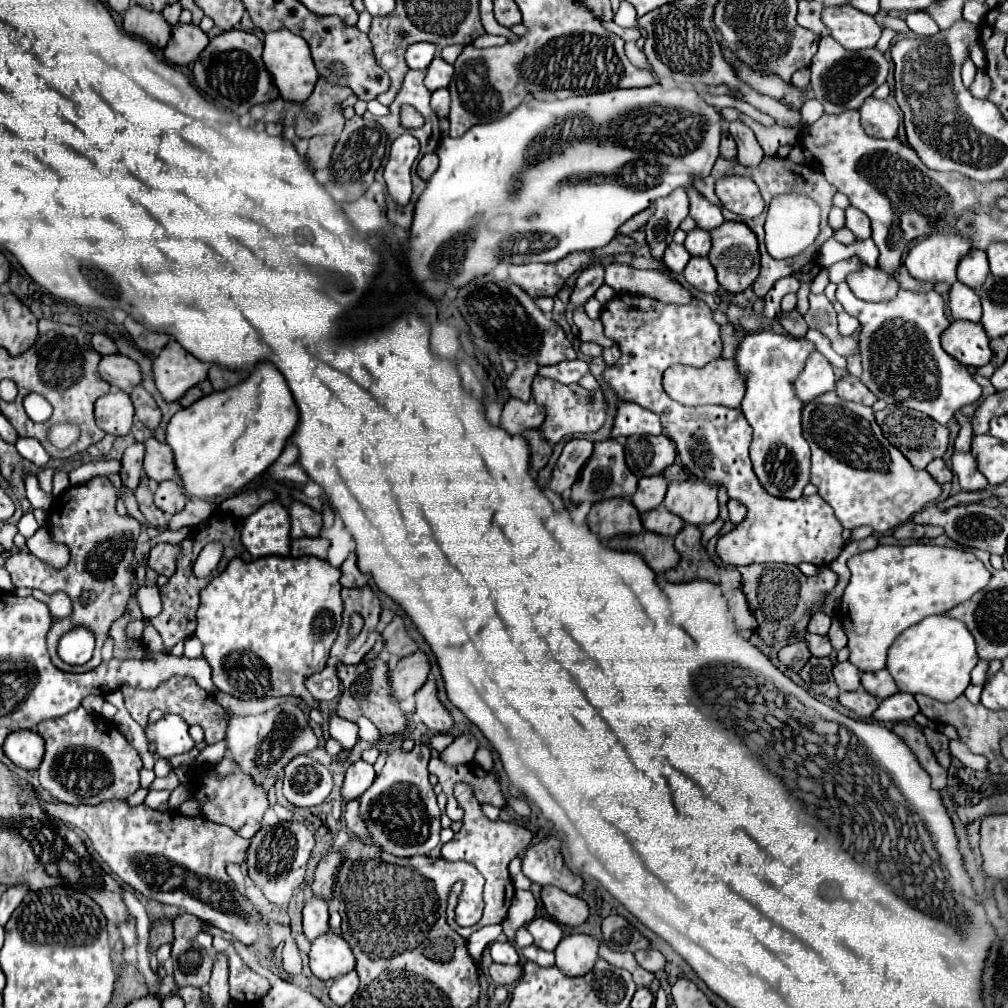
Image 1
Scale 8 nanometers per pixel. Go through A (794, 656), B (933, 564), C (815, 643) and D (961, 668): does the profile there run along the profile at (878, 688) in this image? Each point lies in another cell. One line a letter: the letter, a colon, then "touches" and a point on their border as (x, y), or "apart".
A: apart
B: touches (875, 670)
C: apart
D: touches (893, 679)

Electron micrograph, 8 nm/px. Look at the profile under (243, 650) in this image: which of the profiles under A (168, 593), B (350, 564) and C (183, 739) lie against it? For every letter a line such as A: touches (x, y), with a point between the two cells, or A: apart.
A: touches (198, 607)
B: touches (339, 578)
C: apart

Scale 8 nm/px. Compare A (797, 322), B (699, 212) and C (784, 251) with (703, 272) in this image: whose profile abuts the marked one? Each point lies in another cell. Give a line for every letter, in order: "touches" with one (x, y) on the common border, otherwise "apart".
A: apart
B: apart
C: apart

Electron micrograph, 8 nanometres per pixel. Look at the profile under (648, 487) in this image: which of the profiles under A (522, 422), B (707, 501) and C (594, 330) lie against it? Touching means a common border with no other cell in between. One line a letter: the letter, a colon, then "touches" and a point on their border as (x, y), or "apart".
A: apart
B: touches (666, 493)
C: apart

